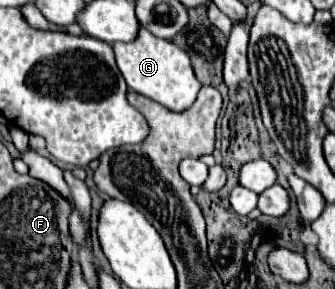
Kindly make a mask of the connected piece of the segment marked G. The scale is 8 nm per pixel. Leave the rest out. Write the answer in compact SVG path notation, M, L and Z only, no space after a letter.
M141 30L141 36L137 36L137 40L123 44L117 42L113 44L115 50L115 58L117 58L117 66L121 70L121 74L125 76L127 86L133 92L139 92L163 106L167 106L173 112L183 112L187 108L193 106L193 102L197 100L197 94L201 90L201 82L197 80L193 66L191 66L191 58L173 42L163 40L153 36L149 30Z

